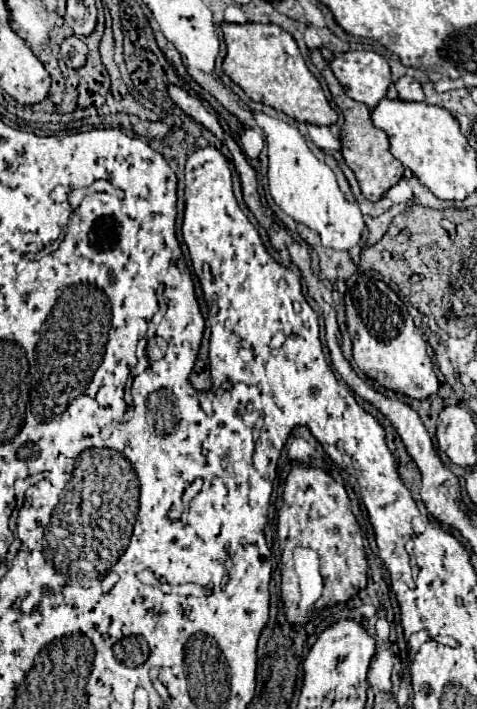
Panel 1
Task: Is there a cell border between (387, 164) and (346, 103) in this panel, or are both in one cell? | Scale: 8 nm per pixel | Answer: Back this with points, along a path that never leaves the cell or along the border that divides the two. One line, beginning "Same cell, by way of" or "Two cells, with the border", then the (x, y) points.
Same cell, by way of (357, 110)

